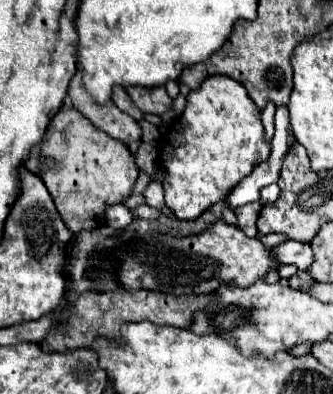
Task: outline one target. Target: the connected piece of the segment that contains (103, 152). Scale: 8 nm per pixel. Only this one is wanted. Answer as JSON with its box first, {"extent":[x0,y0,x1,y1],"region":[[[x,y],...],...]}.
{"extent":[24,106,140,234],"region":[[[66,106],[52,118],[42,144],[30,152],[24,166],[42,178],[56,210],[74,234],[84,230],[84,224],[90,220],[104,220],[108,206],[122,204],[132,194],[140,174],[126,144],[102,134],[102,130],[94,128],[76,108]]]}

